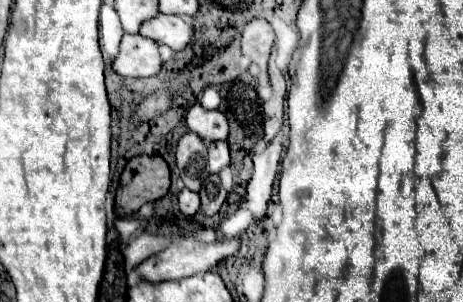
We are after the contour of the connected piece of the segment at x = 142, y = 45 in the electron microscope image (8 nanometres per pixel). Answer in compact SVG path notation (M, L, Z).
M126 33L120 45L120 55L112 63L114 71L124 77L154 77L162 69L158 43Z

